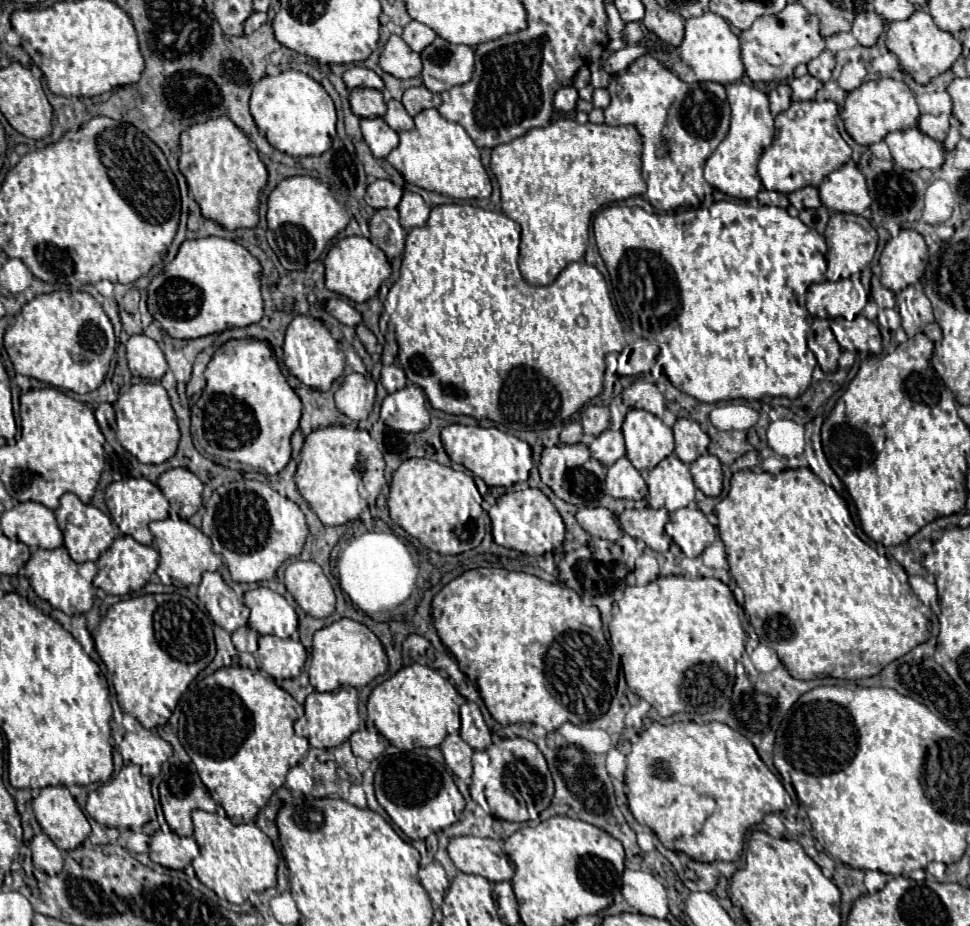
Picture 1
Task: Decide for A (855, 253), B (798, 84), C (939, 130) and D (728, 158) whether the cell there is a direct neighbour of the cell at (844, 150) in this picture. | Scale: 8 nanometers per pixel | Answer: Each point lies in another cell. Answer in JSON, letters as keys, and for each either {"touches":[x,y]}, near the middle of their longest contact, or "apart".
{"A":"apart","B":{"touches":[803,100]},"C":"apart","D":{"touches":[763,150]}}

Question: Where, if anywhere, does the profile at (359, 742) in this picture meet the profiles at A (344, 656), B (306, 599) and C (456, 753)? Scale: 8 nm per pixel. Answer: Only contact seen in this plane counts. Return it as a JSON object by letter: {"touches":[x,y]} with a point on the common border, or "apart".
{"A":"apart","B":"apart","C":"apart"}

